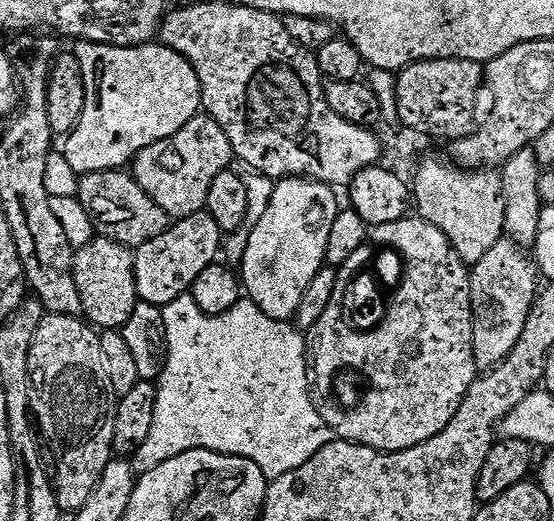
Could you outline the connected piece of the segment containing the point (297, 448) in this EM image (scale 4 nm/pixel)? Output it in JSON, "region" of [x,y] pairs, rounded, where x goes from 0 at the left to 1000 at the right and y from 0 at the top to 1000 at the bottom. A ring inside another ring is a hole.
{"region":[[[345,564],[307,578],[307,585],[300,585],[292,595],[298,612],[301,689],[282,745],[285,770],[278,777],[278,818],[271,823],[271,839],[264,839],[264,854],[256,854],[256,862],[245,868],[242,875],[242,896],[247,906],[269,904],[285,893],[292,893],[292,885],[300,885],[307,877],[321,877],[338,866],[370,858],[374,866],[392,866],[403,873],[428,873],[439,881],[458,885],[458,893],[466,893],[466,900],[473,900],[477,914],[489,923],[552,893],[552,885],[560,885],[560,877],[567,877],[567,869],[574,869],[574,862],[581,862],[592,850],[601,848],[599,821],[588,816],[588,808],[581,808],[558,749],[551,645],[525,618],[480,608],[480,601],[473,601],[473,593],[466,593],[466,585],[446,570],[435,572],[433,582],[422,585],[422,593],[415,593],[399,605],[365,601],[365,593],[357,593],[357,585],[347,576]]]}

